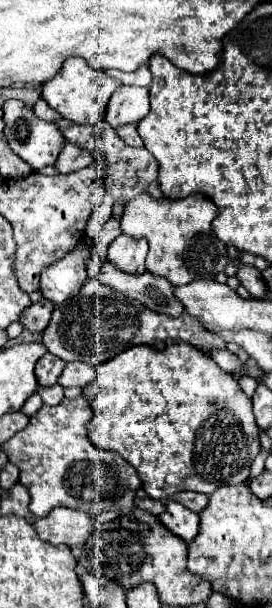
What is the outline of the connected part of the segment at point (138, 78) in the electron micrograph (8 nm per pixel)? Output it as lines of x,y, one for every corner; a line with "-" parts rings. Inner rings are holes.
147,64
139,66
137,72
117,72
117,70
109,70
107,72
111,78
121,80
121,84
137,84
137,86
149,86
151,84
151,70

